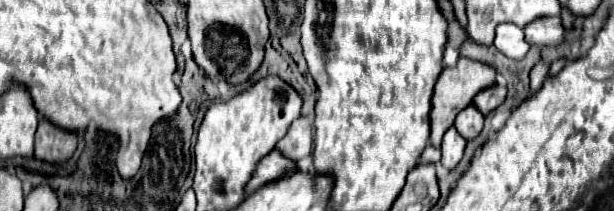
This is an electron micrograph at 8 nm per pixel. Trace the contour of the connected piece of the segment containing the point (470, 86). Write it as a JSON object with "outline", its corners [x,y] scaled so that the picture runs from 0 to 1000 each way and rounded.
{"outline":[[[749,270],[743,318],[726,318],[717,346],[717,365],[710,384],[710,422],[707,422],[707,460],[704,460],[704,536],[700,536],[700,592],[704,592],[700,659],[704,659],[707,697],[717,697],[726,611],[733,611],[736,583],[739,583],[739,555],[752,517],[759,517],[759,498],[769,488],[775,441],[785,431],[785,422],[795,422],[805,393],[808,393],[805,318],[798,318],[792,299],[782,299],[782,289],[769,289],[762,270]]]}

